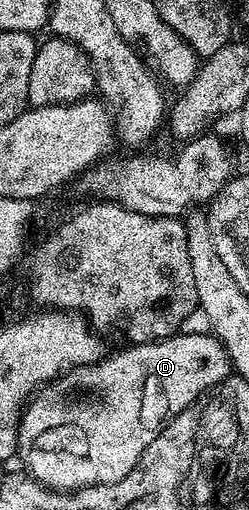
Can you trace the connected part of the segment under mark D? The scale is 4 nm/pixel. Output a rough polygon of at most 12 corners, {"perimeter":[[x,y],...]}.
{"perimeter":[[211,334],[67,369],[29,398],[17,460],[47,489],[120,483],[226,381]]}

